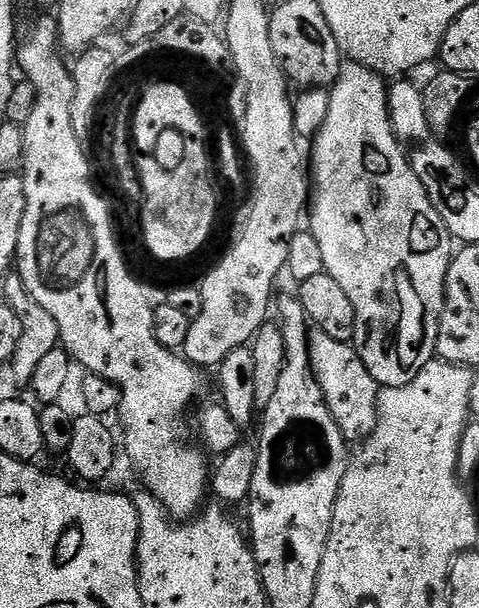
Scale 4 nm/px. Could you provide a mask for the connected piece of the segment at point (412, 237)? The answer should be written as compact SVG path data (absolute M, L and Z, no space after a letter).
M345 62L341 65L339 78L328 89L329 105L327 106L327 118L323 126L318 130L311 148L311 203L307 208L307 228L315 234L315 242L319 242L319 250L323 254L323 266L335 282L339 282L343 294L351 300L351 306L355 310L355 330L353 331L352 345L356 348L363 366L375 378L375 382L381 388L398 388L407 386L434 359L437 340L437 318L441 313L441 306L445 301L445 279L449 264L453 260L455 248L451 243L451 237L447 226L443 226L443 218L435 210L435 206L429 201L427 190L423 182L411 170L409 158L405 155L405 149L395 138L391 118L389 117L389 90L386 77L377 72L372 72L367 66Z

